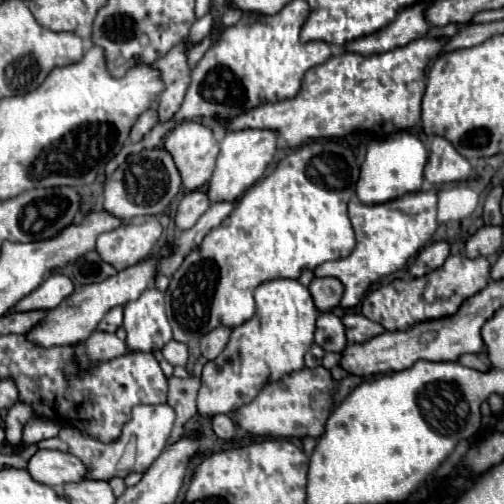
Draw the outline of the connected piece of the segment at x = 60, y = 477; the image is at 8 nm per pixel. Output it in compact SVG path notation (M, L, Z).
M41 449L29 461L27 471L31 473L31 477L35 481L61 489L63 483L85 479L87 465L81 459L77 459L75 455L69 455L63 451Z

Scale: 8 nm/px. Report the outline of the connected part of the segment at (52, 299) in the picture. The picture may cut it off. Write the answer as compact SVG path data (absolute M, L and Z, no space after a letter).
M53 273L47 281L43 281L33 293L23 297L15 309L17 311L35 311L35 309L53 309L57 307L65 297L73 293L73 283L61 273Z

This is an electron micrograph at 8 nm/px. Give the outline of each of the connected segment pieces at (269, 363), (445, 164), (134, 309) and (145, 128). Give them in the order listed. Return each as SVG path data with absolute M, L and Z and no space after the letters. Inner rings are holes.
M295 279L265 281L255 289L255 303L255 315L235 327L223 353L203 367L197 395L201 417L233 413L251 403L267 383L305 367L303 357L313 345L315 319L319 315L309 289Z
M433 137L429 143L429 163L425 165L423 177L433 185L443 185L451 181L473 179L477 173L475 167L465 157L461 157L447 139Z
M157 287L143 291L143 295L125 305L127 347L131 351L157 351L173 339L171 327L165 315L163 293Z
M149 109L149 111L145 111L139 119L137 119L137 123L135 123L135 127L131 129L131 135L129 135L129 139L133 141L133 143L137 143L137 141L141 141L155 125L157 125L157 109Z

